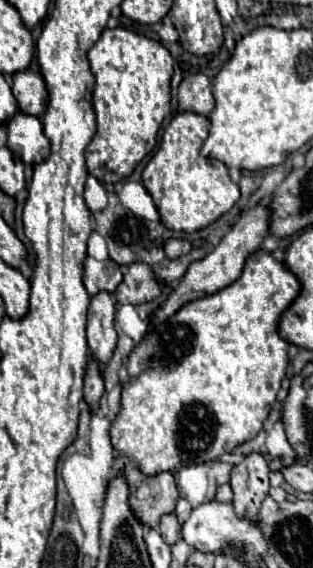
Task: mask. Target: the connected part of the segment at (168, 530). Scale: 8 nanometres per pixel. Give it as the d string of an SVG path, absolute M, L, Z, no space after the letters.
M172 512L172 514L164 514L164 516L160 518L158 532L162 534L162 538L164 538L164 542L166 542L166 544L174 544L174 542L180 538L178 530L180 530L180 524L178 524L178 520L176 520L176 514L174 514L174 512Z

